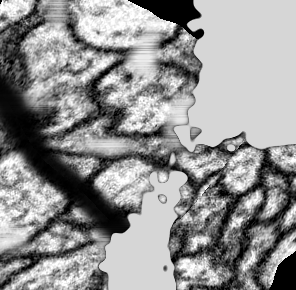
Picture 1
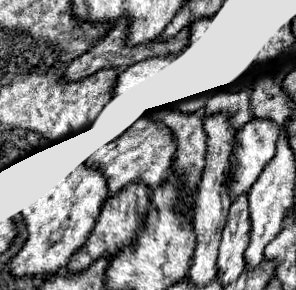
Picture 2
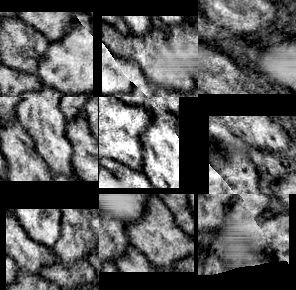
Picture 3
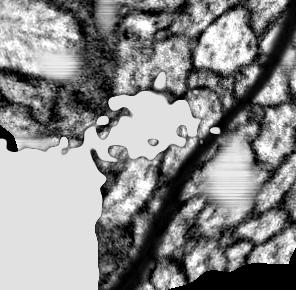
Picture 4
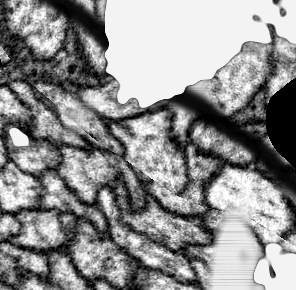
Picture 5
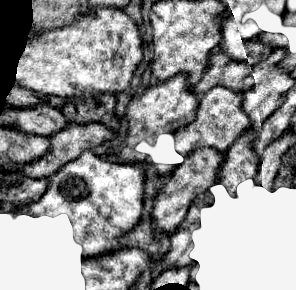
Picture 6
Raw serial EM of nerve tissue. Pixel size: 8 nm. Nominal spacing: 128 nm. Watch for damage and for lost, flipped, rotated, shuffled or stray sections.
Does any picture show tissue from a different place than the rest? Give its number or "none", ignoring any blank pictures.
none

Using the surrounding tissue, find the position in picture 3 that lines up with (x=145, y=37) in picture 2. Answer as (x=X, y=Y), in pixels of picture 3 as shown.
(x=152, y=57)

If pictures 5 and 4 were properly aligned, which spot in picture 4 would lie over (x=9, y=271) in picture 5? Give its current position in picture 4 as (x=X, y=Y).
(x=257, y=256)

